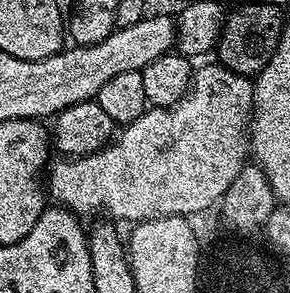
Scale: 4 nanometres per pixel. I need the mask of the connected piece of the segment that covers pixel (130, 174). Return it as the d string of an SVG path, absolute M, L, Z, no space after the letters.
M217 61L206 63L202 68L193 72L190 80L190 90L186 92L179 103L171 107L150 107L143 115L136 117L136 121L125 124L117 132L115 138L111 139L106 146L101 147L99 151L91 155L79 155L77 157L62 157L59 158L59 163L55 162L49 168L50 180L45 180L44 187L50 195L55 204L66 208L68 211L73 211L78 217L90 215L93 211L98 211L103 207L107 211L109 218L114 221L123 219L127 225L135 223L142 223L146 219L155 219L156 217L168 217L169 215L181 215L183 217L195 217L201 211L206 211L210 206L217 204L224 197L224 193L228 189L228 185L232 185L232 181L236 181L236 173L240 173L242 167L247 166L248 163L248 136L250 133L250 121L254 114L254 84L247 76L240 73L232 73L232 69L223 67Z

